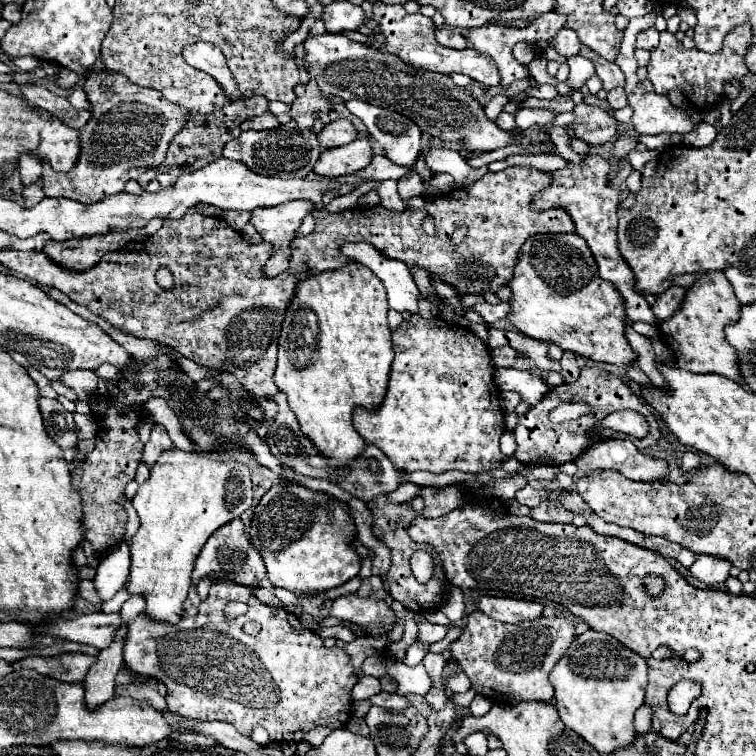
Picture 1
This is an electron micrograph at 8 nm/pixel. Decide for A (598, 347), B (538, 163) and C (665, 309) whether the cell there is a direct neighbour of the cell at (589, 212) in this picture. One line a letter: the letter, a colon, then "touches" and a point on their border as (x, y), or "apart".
A: touches (600, 275)
B: touches (559, 168)
C: touches (653, 313)

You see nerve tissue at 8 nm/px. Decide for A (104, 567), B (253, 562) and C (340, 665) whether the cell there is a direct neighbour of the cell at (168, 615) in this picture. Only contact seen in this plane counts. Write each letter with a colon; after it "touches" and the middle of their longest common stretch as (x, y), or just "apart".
A: touches (129, 564)
B: touches (204, 545)
C: touches (161, 620)

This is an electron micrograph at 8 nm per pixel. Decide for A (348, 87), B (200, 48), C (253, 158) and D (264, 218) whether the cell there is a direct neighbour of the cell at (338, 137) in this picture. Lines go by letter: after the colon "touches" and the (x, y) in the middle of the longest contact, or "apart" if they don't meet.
A: apart
B: apart
C: touches (318, 140)
D: apart

